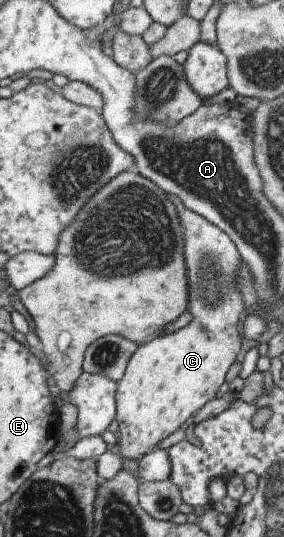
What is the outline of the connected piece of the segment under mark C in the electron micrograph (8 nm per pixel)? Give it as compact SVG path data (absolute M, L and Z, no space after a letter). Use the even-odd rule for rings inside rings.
M166 194L166 196L175 206L182 228L183 258L189 295L186 310L192 314L192 320L182 328L140 344L134 350L134 354L128 358L124 374L115 390L114 416L118 424L117 455L128 460L140 460L146 452L157 449L158 442L174 433L190 416L200 410L203 404L213 398L222 382L229 377L230 368L233 366L242 342L239 327L246 312L238 288L234 290L231 287L234 278L238 278L236 274L240 270L240 255L236 246L222 230L216 228L211 222L206 222L202 216L188 210L176 196L172 194Z

